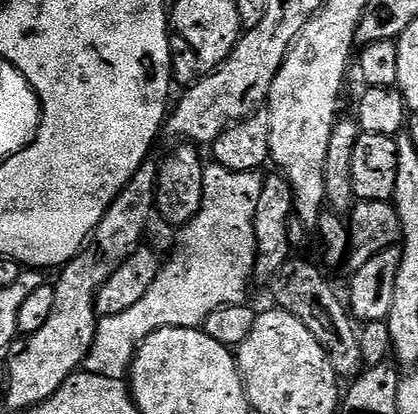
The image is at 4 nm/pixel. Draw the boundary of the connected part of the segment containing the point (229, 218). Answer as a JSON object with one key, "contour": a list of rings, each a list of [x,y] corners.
{"contour":[[[216,163],[206,164],[201,210],[178,232],[181,246],[170,261],[168,258],[164,262],[143,299],[123,313],[98,320],[91,351],[85,356],[84,372],[122,381],[132,368],[137,346],[155,331],[200,328],[211,311],[224,305],[246,304],[245,296],[249,293],[249,281],[254,280],[253,268],[257,262],[253,224],[262,180],[260,172],[240,173],[227,171],[227,167]]]}

